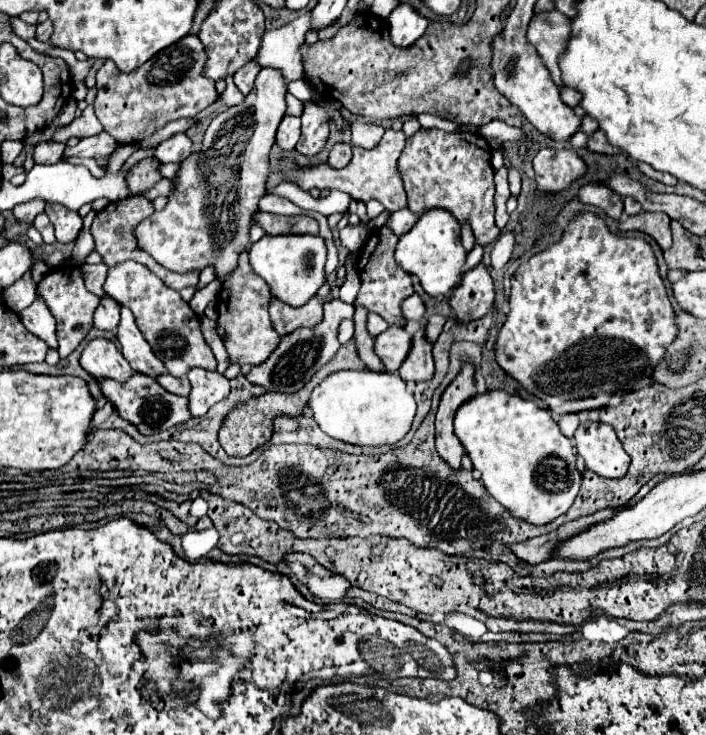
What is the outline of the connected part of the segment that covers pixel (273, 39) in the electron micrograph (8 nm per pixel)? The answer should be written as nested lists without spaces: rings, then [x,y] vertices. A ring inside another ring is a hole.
[[[306,12],[304,16],[296,18],[294,22],[278,30],[264,32],[264,40],[256,54],[256,62],[262,68],[270,66],[270,68],[282,70],[288,82],[302,78],[304,66],[302,66],[300,46],[304,44],[308,24],[310,24],[310,12]]]

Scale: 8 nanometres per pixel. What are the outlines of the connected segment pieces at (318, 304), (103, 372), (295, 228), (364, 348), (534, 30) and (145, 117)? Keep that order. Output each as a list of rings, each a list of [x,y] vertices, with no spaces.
[[[314,296],[306,306],[290,308],[288,304],[282,304],[280,300],[272,298],[270,302],[270,318],[272,326],[280,336],[286,336],[298,328],[314,328],[322,322],[322,300]]]
[[[96,338],[86,344],[80,364],[98,382],[106,380],[106,378],[126,382],[134,374],[134,370],[130,368],[130,364],[124,360],[122,352],[118,350],[118,346],[104,338]]]
[[[258,212],[254,222],[260,224],[270,236],[278,234],[318,234],[318,222],[310,216],[278,216]]]
[[[356,304],[356,314],[354,314],[354,324],[356,324],[356,332],[354,332],[354,338],[356,338],[356,344],[358,344],[358,354],[360,358],[364,360],[364,364],[370,368],[370,370],[380,370],[384,372],[384,364],[382,360],[376,356],[374,352],[374,336],[368,334],[366,330],[366,310],[362,306]]]
[[[558,10],[536,14],[528,28],[528,40],[536,46],[556,86],[562,88],[564,82],[560,78],[558,56],[566,52],[566,40],[570,40],[570,20],[562,16]]]
[[[186,36],[176,44],[164,48],[134,72],[120,72],[116,64],[106,60],[96,72],[96,100],[94,110],[104,130],[118,144],[136,144],[168,122],[178,118],[192,118],[216,100],[214,82],[202,76],[206,52],[198,36]]]

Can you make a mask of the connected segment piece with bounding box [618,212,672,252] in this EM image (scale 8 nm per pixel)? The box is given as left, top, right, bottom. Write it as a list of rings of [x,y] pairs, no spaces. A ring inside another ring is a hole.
[[[640,212],[636,216],[626,218],[620,222],[620,232],[644,232],[658,242],[662,252],[666,252],[672,244],[670,234],[670,218],[662,212]]]

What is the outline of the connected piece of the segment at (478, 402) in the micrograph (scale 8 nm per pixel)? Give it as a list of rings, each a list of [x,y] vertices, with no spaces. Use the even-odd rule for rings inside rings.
[[[492,390],[482,396],[474,396],[466,404],[462,404],[462,408],[456,412],[454,428],[474,468],[480,472],[480,480],[486,490],[516,518],[536,526],[544,526],[562,516],[574,504],[582,478],[582,474],[576,470],[574,446],[560,432],[552,416],[546,410],[538,408],[534,402],[524,400],[520,396],[512,396],[502,390]]]

